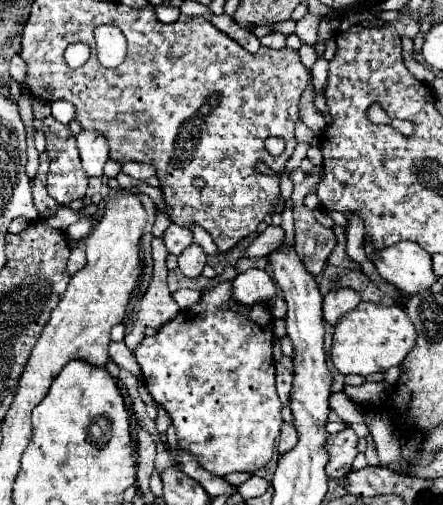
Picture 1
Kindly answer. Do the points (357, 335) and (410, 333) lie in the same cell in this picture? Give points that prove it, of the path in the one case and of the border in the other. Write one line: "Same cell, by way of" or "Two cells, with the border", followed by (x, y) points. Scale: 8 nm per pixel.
Same cell, by way of (381, 324)

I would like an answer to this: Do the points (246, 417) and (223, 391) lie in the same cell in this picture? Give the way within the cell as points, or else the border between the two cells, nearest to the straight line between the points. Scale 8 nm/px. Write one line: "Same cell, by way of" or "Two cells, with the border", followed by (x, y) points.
Same cell, by way of (250, 403)

